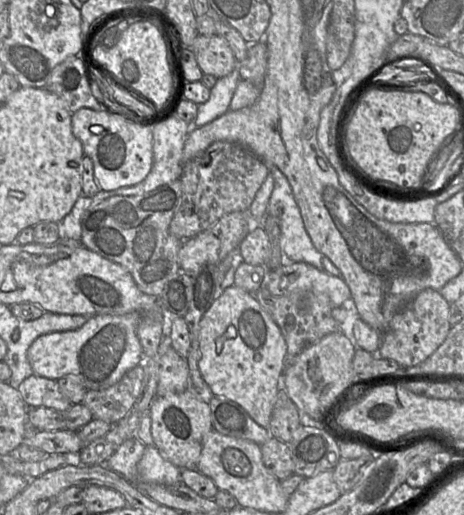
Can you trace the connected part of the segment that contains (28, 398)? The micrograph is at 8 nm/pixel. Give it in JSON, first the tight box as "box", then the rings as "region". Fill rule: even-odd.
{"box":[17,374,72,412],"region":[[[32,374],[22,381],[17,389],[29,408],[47,407],[64,412],[72,405],[54,379]]]}

